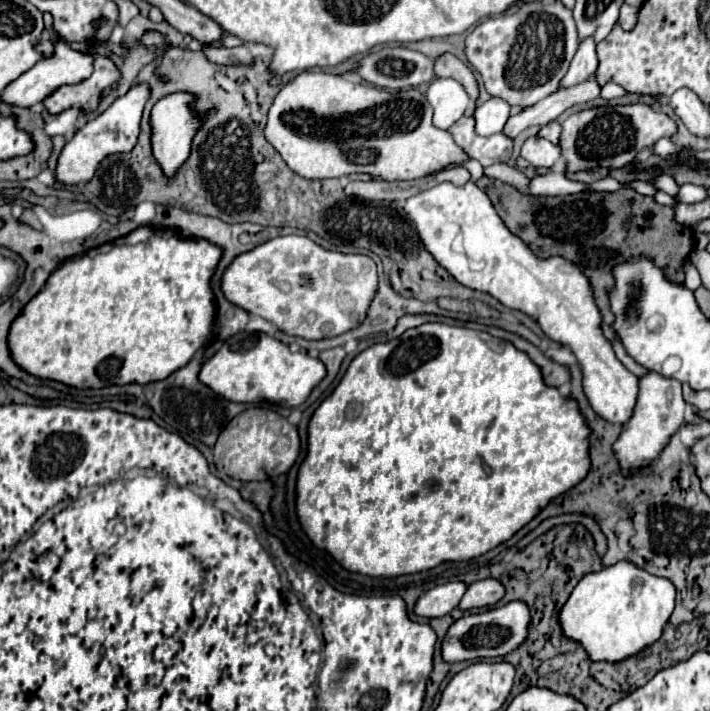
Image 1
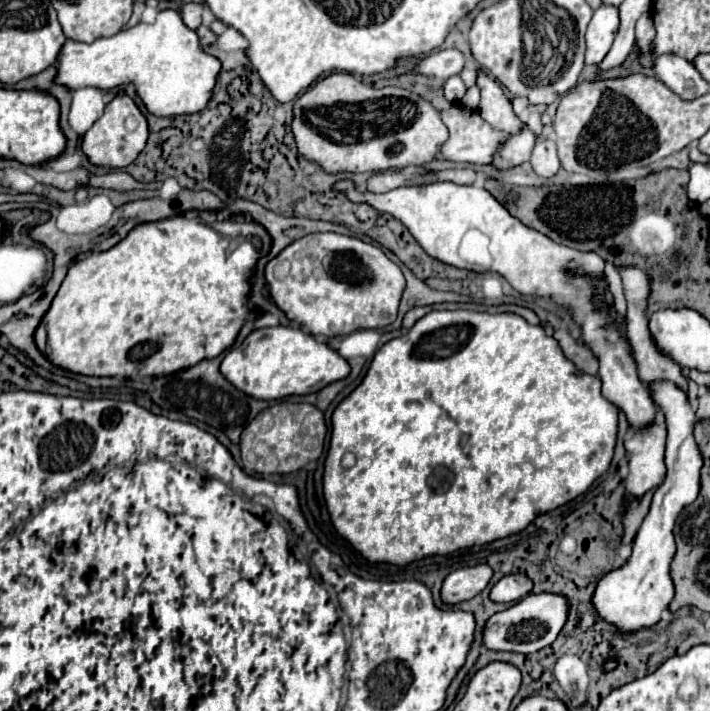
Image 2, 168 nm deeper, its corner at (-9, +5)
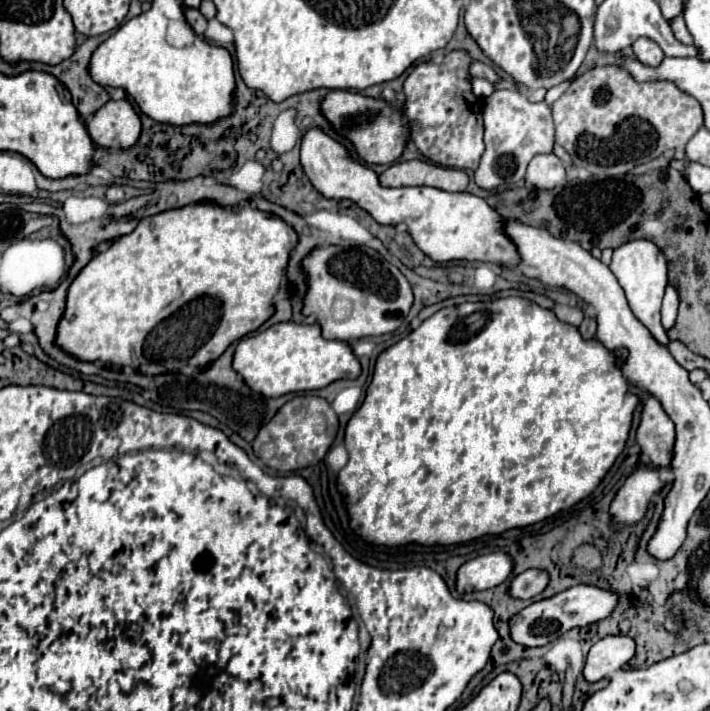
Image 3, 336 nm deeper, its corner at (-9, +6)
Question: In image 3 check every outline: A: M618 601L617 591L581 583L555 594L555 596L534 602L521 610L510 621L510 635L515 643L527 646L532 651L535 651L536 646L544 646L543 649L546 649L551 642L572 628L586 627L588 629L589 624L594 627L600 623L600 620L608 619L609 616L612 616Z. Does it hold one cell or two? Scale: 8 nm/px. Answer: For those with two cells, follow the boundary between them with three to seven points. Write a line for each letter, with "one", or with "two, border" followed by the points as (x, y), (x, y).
A: one

